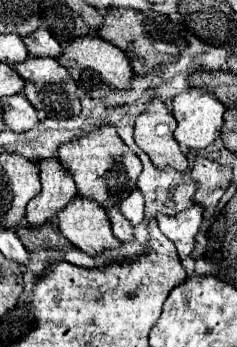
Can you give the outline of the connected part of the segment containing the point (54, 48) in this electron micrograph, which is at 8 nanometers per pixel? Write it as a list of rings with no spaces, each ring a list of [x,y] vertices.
[[[38,28],[34,30],[32,34],[24,36],[22,38],[26,50],[32,54],[32,56],[48,56],[48,58],[58,58],[60,56],[60,44],[50,36],[48,30],[44,28]]]

